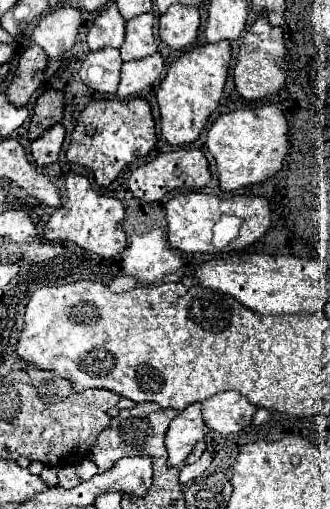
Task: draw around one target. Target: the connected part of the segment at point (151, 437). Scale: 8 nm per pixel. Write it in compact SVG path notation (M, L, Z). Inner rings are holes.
M142 402L136 404L134 408L120 410L120 414L110 420L110 426L102 434L98 434L96 442L90 446L90 460L98 466L98 472L110 470L124 456L152 458L154 470L160 465L166 466L168 456L164 448L164 436L170 420L176 414L178 412L174 408L160 408L156 402Z

